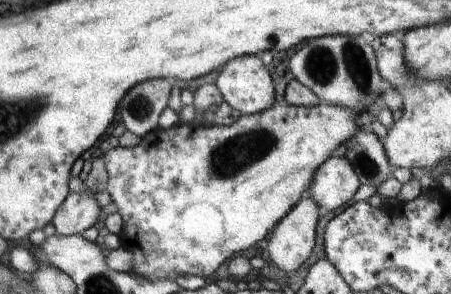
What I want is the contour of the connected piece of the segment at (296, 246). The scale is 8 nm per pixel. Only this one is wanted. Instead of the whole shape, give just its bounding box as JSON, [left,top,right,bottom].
[265,198,321,273]

